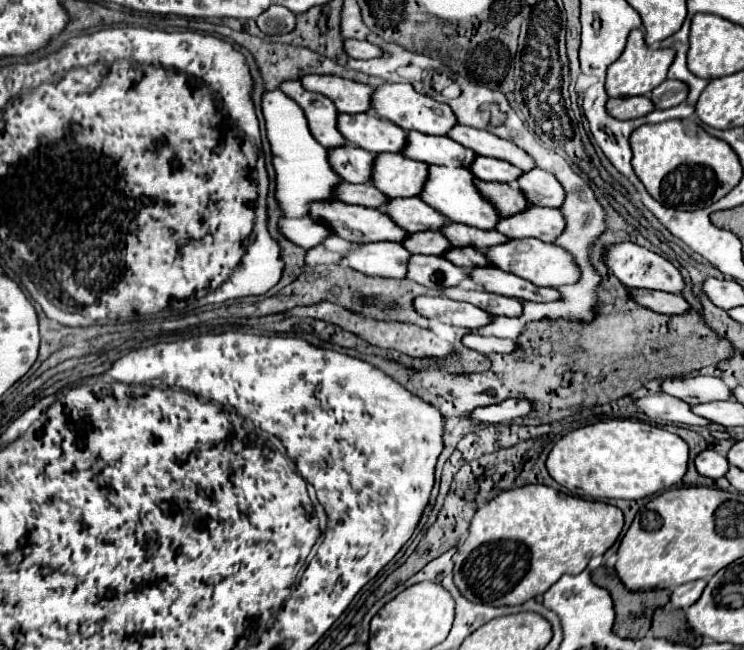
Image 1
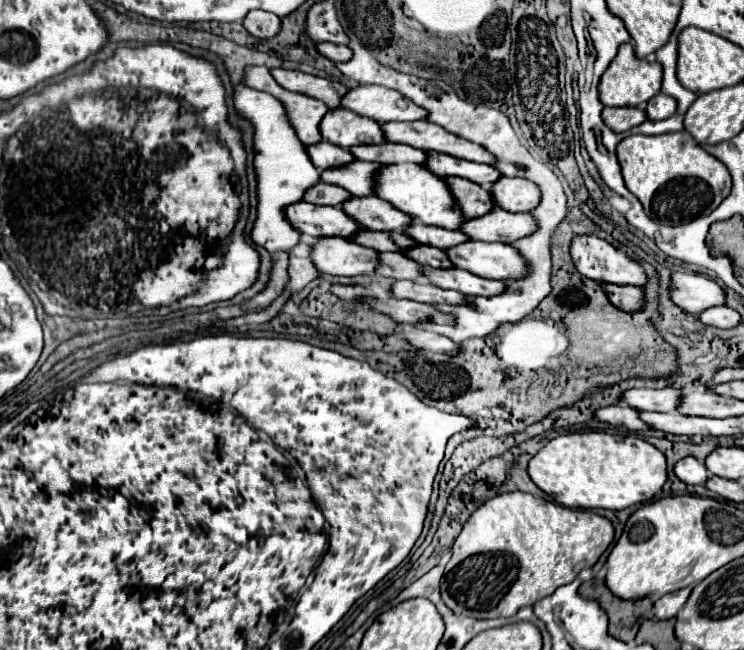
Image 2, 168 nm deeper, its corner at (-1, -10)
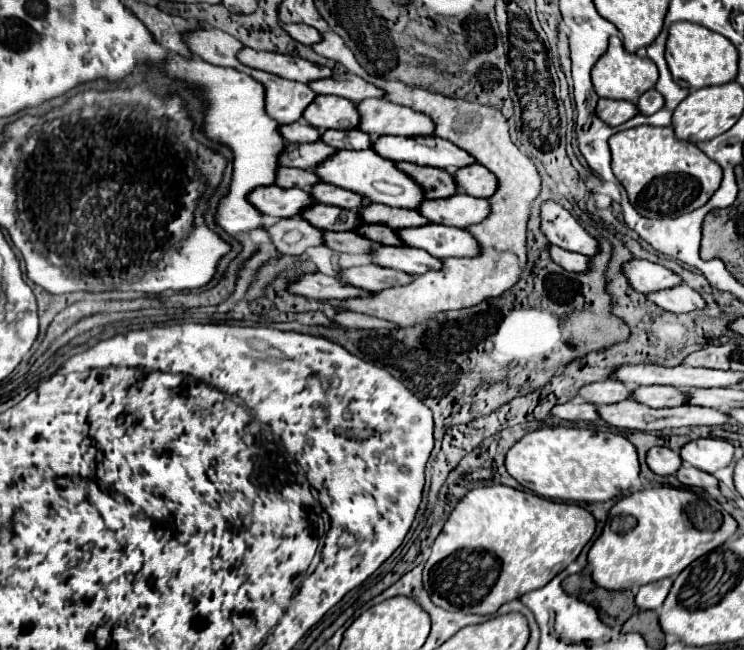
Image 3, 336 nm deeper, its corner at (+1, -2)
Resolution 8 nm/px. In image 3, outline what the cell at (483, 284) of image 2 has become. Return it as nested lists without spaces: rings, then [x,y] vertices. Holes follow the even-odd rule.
[[[380,246],[376,250],[376,262],[384,268],[402,270],[406,274],[426,274],[430,270],[442,270],[442,260],[430,256],[420,248],[406,248],[406,246]]]

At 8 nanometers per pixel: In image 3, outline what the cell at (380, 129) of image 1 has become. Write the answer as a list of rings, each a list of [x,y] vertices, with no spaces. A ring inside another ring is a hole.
[[[316,96],[316,102],[304,110],[304,120],[318,130],[354,130],[360,126],[356,104],[340,96]]]

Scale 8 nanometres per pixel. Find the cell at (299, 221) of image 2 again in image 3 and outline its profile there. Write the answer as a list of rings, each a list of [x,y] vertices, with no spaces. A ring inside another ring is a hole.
[[[262,186],[260,190],[254,190],[248,196],[248,200],[262,214],[278,216],[278,218],[300,216],[304,210],[316,204],[314,198],[304,190],[280,188],[280,186]]]

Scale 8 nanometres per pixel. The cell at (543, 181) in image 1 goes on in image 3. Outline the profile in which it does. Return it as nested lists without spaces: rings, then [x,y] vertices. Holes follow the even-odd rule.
[[[474,164],[466,170],[458,170],[454,176],[458,178],[460,186],[466,186],[460,190],[464,190],[466,194],[476,196],[476,198],[490,198],[498,190],[496,176],[482,164]]]

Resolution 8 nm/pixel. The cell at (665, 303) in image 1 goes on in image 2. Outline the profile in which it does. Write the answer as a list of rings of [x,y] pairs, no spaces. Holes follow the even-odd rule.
[[[598,282],[604,292],[608,294],[610,302],[614,306],[618,306],[624,312],[632,312],[638,310],[642,306],[642,288],[638,286],[614,286],[614,284],[606,284],[606,282]]]

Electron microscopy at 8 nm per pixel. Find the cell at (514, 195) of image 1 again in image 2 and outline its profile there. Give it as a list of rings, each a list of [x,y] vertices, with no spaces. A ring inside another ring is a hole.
[[[446,178],[450,180],[450,190],[454,190],[454,198],[458,198],[458,208],[466,218],[478,218],[494,208],[490,192],[470,180],[464,178]]]

